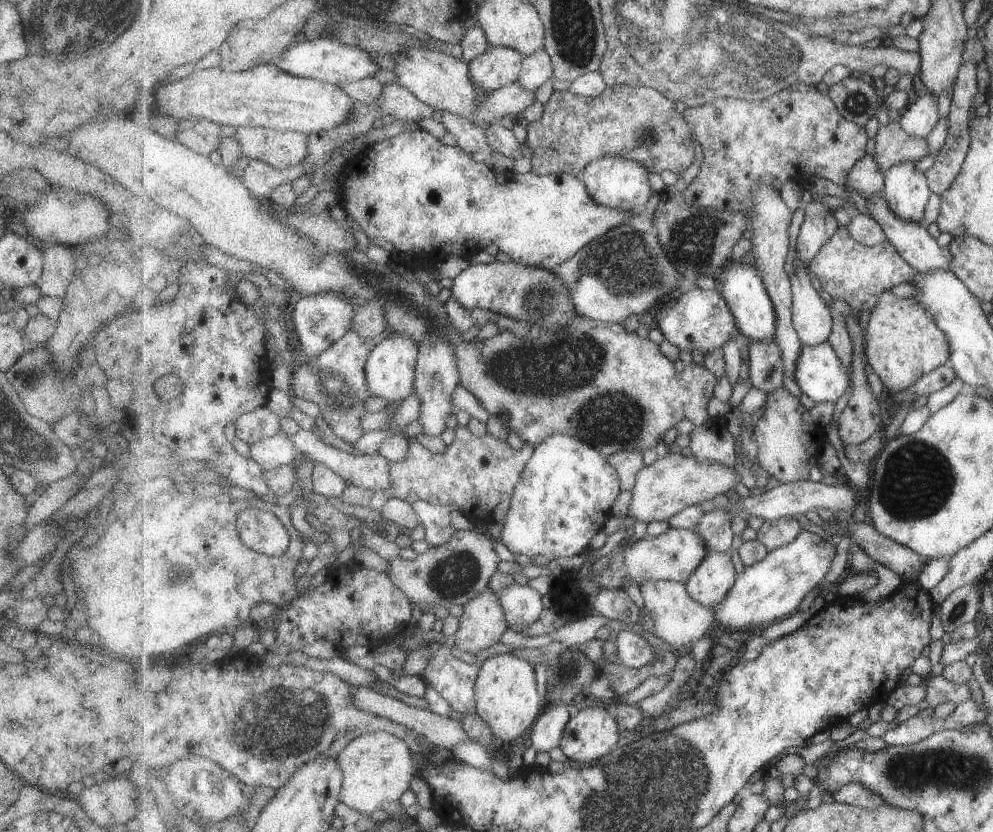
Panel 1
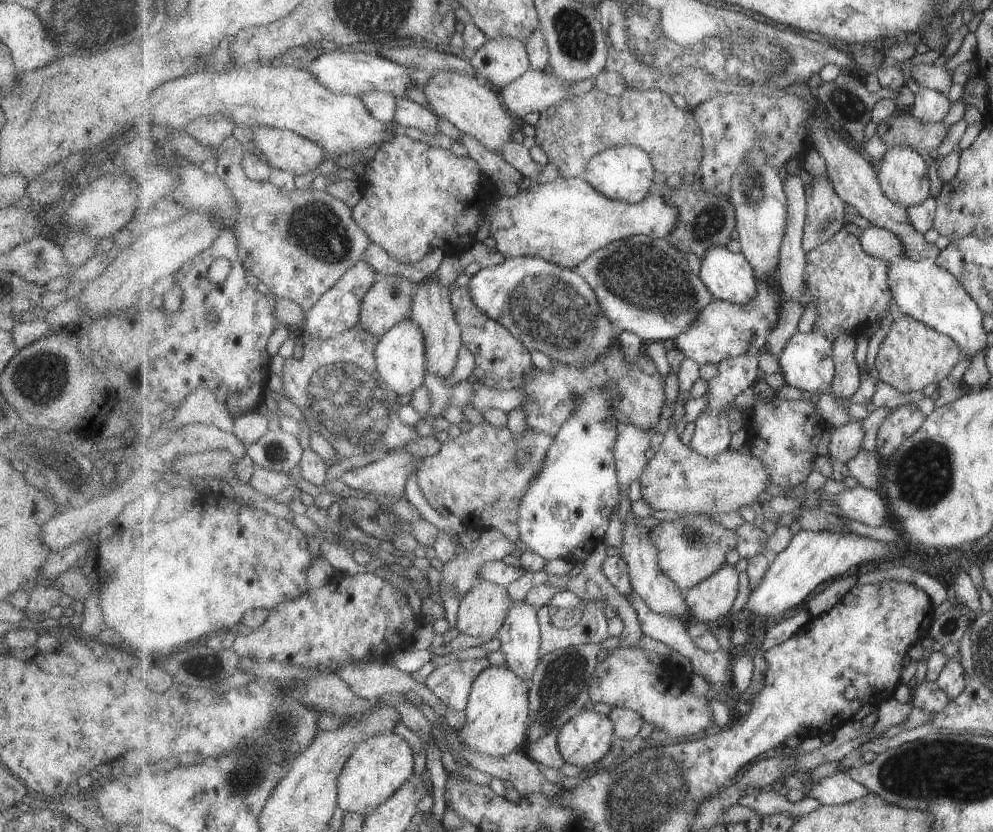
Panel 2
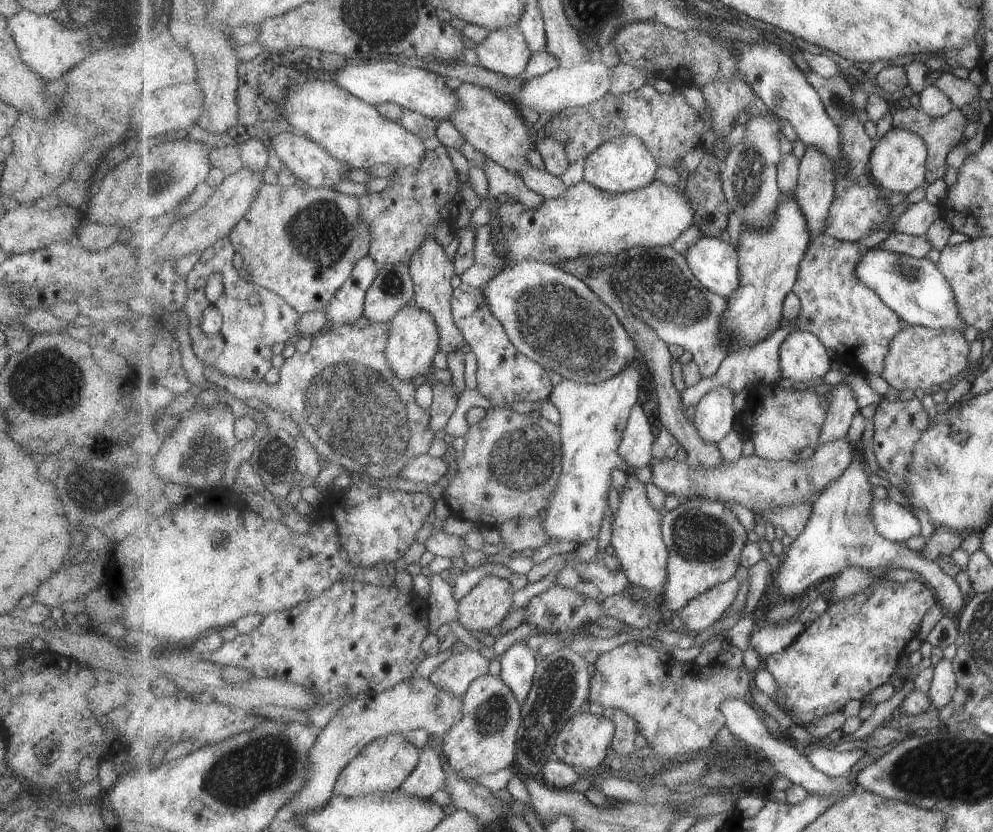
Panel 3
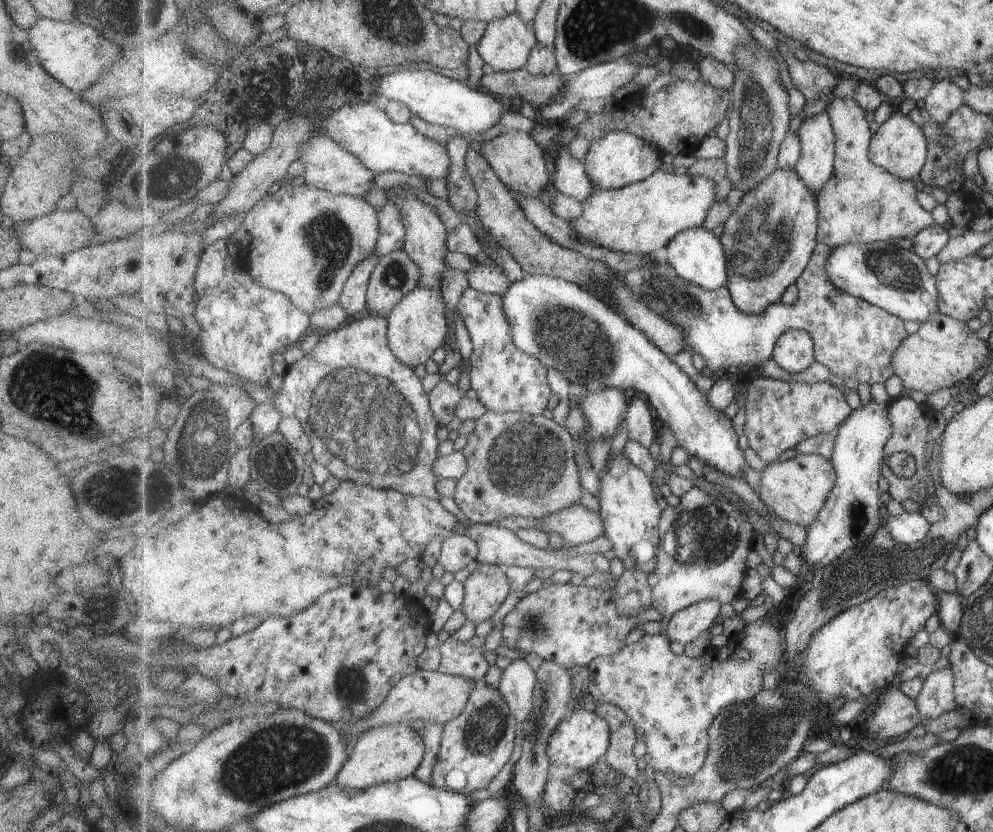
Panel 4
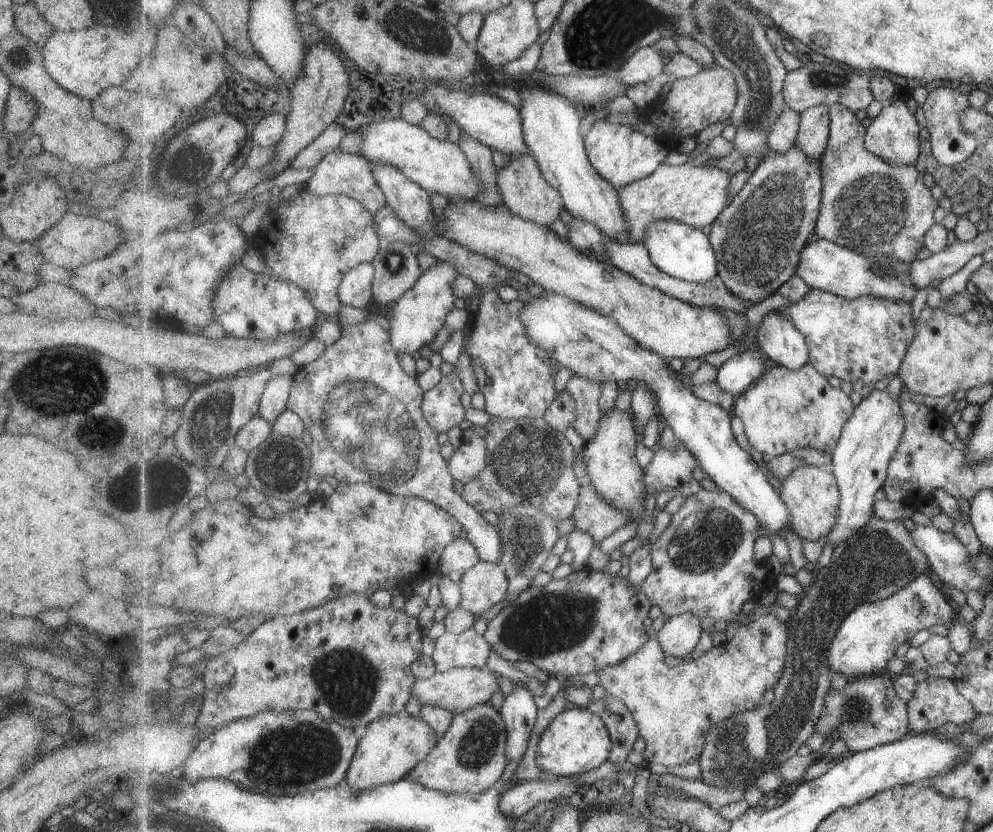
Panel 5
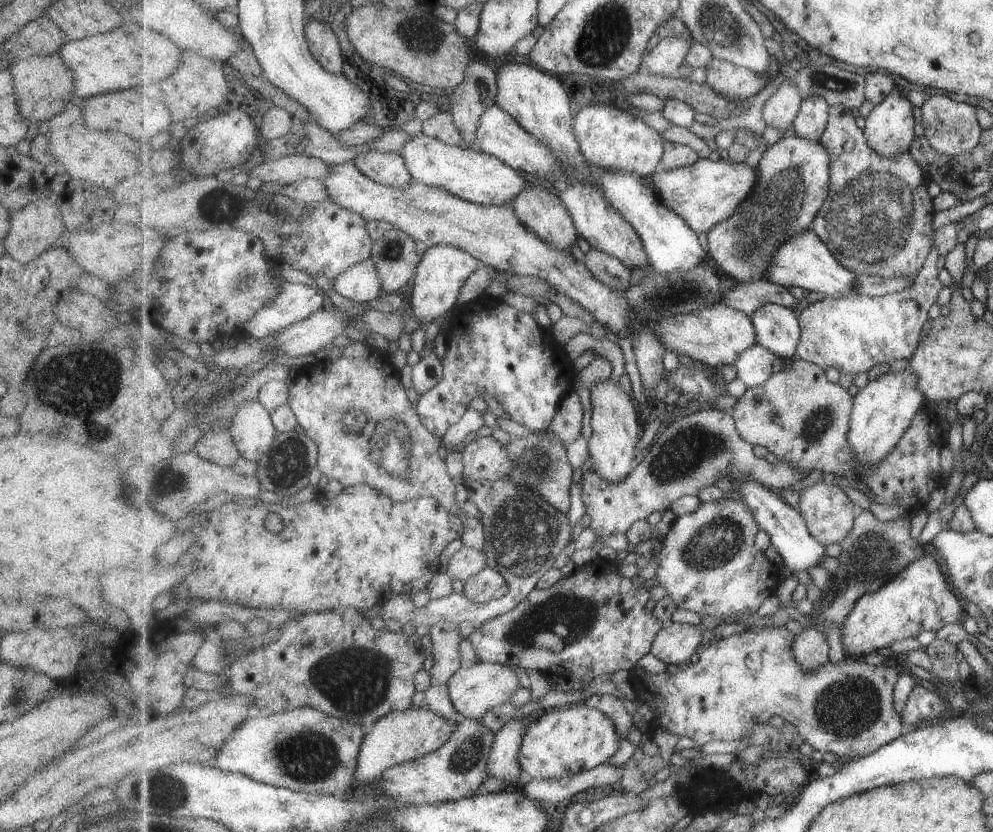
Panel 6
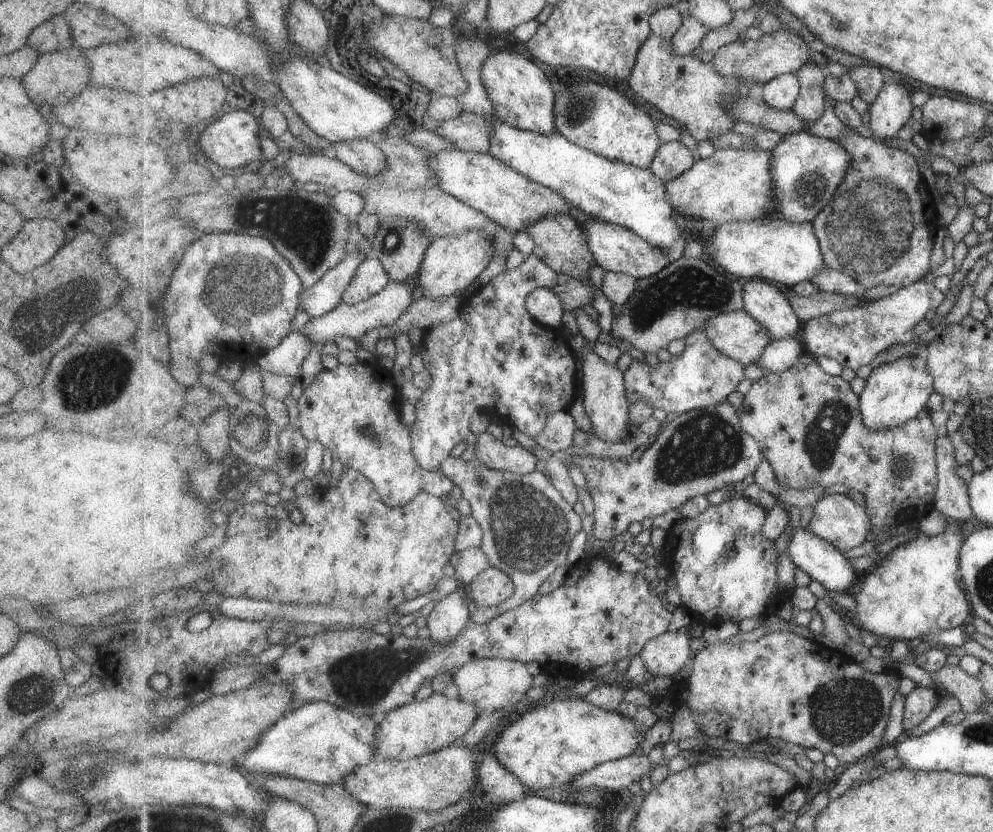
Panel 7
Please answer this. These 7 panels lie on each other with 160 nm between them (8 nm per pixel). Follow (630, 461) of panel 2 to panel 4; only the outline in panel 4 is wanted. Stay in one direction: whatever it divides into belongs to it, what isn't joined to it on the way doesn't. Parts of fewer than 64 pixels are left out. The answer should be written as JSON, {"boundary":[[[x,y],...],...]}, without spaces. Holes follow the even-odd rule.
{"boundary":[[[632,397],[625,419],[629,441],[639,442],[646,448],[655,442],[655,420],[645,400]]]}

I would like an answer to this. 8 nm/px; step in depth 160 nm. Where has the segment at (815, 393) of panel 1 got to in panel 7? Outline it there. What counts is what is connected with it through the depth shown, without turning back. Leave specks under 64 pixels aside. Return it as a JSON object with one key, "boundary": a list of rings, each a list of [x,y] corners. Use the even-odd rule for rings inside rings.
{"boundary":[[[748,279],[743,285],[744,309],[770,332],[772,340],[793,337],[799,332],[802,320],[791,304],[788,291],[765,279]]]}

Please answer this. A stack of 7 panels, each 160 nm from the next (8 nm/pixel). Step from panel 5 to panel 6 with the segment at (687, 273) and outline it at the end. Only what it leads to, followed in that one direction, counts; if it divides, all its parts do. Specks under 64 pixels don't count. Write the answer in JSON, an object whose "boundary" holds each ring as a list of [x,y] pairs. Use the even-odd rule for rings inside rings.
{"boundary":[[[589,165],[588,168],[592,171],[590,176],[606,191],[606,197],[615,210],[618,210],[635,227],[639,236],[642,236],[653,270],[660,273],[688,271],[705,263],[707,251],[699,244],[698,232],[695,232],[682,216],[662,203],[653,187],[652,177],[613,172],[597,165]]]}

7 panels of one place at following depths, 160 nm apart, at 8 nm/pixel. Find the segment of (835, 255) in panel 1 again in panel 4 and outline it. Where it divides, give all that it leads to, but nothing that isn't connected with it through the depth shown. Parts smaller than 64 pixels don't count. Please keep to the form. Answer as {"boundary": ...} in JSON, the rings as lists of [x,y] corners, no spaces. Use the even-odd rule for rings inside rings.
{"boundary":[[[818,243],[810,264],[795,280],[799,286],[799,298],[793,304],[788,305],[779,300],[774,302],[765,313],[758,315],[740,311],[734,303],[728,285],[714,291],[707,290],[684,279],[668,262],[655,262],[651,267],[626,272],[624,281],[634,293],[639,293],[655,312],[663,315],[669,322],[679,325],[686,332],[688,346],[702,356],[706,366],[711,370],[731,372],[735,369],[754,369],[773,356],[775,345],[782,334],[789,329],[801,329],[809,332],[814,338],[816,362],[823,363],[832,374],[841,376],[843,379],[853,378],[869,385],[877,384],[877,382],[885,384],[895,375],[894,354],[898,352],[898,348],[910,334],[902,318],[834,286],[826,273],[826,264],[832,250],[827,243]]]}

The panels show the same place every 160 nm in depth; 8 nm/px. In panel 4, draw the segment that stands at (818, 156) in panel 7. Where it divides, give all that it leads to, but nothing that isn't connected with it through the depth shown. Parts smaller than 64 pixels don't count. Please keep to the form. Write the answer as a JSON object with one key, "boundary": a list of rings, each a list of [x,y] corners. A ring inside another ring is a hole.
{"boundary":[[[778,168],[775,172],[772,172],[770,175],[767,175],[763,182],[759,183],[759,186],[756,186],[754,189],[751,189],[749,192],[743,196],[740,200],[740,203],[734,208],[732,215],[724,222],[723,232],[719,238],[721,238],[723,246],[726,250],[727,261],[727,272],[730,274],[730,280],[728,286],[732,297],[734,298],[734,303],[739,307],[740,311],[750,315],[758,315],[766,312],[767,309],[773,306],[774,302],[777,302],[782,297],[782,294],[786,292],[786,288],[793,284],[803,271],[807,268],[807,265],[810,264],[811,257],[814,256],[815,249],[818,245],[818,216],[820,213],[820,208],[818,205],[818,197],[816,192],[811,190],[807,183],[799,176],[799,173],[796,169],[784,169]]]}

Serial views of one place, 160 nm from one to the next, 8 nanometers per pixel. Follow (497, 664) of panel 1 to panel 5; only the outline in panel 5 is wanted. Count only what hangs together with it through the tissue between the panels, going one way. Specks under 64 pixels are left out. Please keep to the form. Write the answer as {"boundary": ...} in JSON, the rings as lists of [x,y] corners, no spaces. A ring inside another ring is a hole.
{"boundary":[[[489,702],[456,714],[438,745],[409,774],[413,782],[443,793],[480,793],[501,783],[506,757],[507,727],[503,715]]]}

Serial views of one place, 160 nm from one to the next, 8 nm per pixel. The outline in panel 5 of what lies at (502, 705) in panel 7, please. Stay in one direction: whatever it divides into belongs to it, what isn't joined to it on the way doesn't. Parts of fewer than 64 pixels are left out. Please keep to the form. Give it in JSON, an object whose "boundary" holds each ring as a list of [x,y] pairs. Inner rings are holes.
{"boundary":[[[455,667],[444,673],[436,672],[431,678],[416,679],[412,697],[422,705],[442,706],[453,714],[461,714],[475,705],[489,703],[491,697],[499,691],[498,673],[488,668]]]}

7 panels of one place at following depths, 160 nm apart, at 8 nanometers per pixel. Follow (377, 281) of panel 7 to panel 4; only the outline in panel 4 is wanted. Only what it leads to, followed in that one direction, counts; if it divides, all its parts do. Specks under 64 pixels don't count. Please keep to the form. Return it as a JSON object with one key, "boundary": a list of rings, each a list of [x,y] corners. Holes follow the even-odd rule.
{"boundary":[[[373,255],[361,261],[346,282],[340,296],[340,305],[350,314],[350,319],[367,313],[368,285],[379,260],[379,256]]]}

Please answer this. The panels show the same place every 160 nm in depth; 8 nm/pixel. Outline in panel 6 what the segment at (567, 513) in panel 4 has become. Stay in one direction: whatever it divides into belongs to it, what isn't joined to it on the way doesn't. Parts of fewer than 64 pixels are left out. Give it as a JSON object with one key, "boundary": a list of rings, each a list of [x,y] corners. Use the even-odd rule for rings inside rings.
{"boundary":[[[698,408],[690,415],[669,421],[668,427],[656,435],[649,449],[644,452],[644,459],[623,480],[609,482],[594,469],[583,471],[582,502],[586,506],[586,514],[591,518],[589,528],[603,540],[613,534],[626,534],[635,522],[649,518],[653,512],[663,514],[681,496],[699,494],[703,488],[717,484],[721,476],[728,476],[729,479],[755,479],[766,487],[781,490],[793,486],[797,480],[807,475],[781,459],[777,459],[776,463],[771,463],[769,460],[755,456],[753,447],[754,445],[747,442],[739,432],[732,410]]]}

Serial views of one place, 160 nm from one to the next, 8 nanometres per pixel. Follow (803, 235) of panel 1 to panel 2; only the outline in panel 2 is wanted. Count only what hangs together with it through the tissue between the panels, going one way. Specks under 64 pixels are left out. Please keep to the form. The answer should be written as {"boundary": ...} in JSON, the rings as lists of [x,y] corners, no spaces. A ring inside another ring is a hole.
{"boundary":[[[817,175],[811,177],[812,181],[806,186],[808,215],[804,228],[803,241],[803,246],[807,253],[827,242],[845,226],[845,207],[847,206],[843,198],[839,196],[834,182],[829,176]]]}

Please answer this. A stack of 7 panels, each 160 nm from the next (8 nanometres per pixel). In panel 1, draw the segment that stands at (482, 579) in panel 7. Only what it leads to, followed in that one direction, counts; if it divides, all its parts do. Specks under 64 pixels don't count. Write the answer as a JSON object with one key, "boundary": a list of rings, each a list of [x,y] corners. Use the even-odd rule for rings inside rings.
{"boundary":[[[486,588],[479,596],[464,604],[463,614],[460,617],[460,627],[456,636],[452,638],[452,642],[459,650],[474,654],[497,644],[507,628],[509,628],[508,620],[500,594]]]}

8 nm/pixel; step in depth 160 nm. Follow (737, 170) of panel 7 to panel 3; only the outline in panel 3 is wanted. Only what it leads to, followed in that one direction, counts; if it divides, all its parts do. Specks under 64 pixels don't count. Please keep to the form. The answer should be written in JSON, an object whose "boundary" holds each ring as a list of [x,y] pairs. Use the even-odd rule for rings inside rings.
{"boundary":[[[659,180],[651,182],[636,191],[610,193],[591,183],[581,181],[574,187],[568,187],[565,196],[558,199],[546,199],[537,209],[531,210],[517,202],[515,205],[501,204],[497,210],[504,236],[505,256],[514,262],[524,260],[559,264],[588,254],[605,253],[615,255],[626,250],[640,247],[662,247],[672,245],[681,234],[688,233],[695,222],[694,206],[686,195],[685,189],[669,185]]]}

